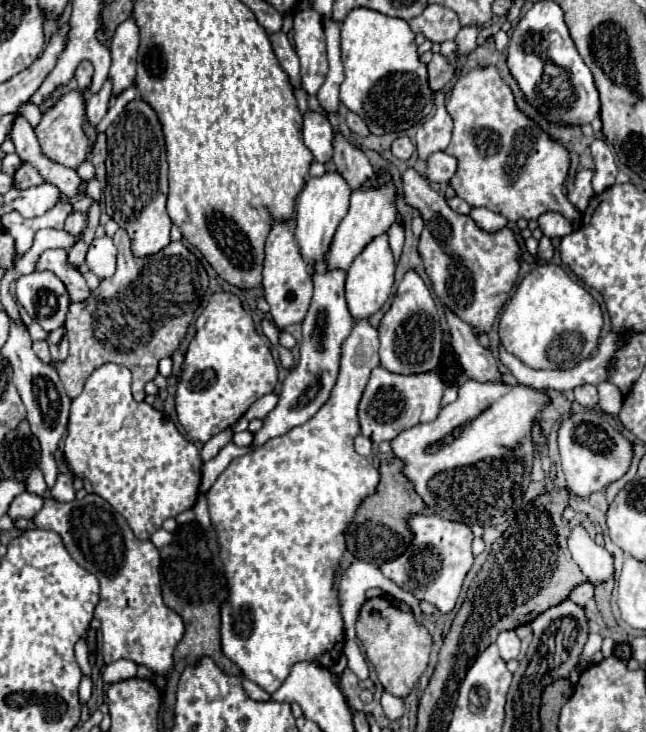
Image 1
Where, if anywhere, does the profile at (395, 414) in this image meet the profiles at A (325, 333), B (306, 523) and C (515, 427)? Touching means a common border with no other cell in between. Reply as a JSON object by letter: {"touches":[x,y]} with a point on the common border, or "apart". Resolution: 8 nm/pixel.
{"A":"apart","B":{"touches":[361,396]},"C":{"touches":[417,423]}}

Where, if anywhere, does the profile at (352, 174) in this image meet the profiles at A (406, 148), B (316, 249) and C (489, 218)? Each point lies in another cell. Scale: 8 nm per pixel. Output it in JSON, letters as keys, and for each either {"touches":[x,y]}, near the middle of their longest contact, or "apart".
{"A":"apart","B":{"touches":[345,180]},"C":"apart"}

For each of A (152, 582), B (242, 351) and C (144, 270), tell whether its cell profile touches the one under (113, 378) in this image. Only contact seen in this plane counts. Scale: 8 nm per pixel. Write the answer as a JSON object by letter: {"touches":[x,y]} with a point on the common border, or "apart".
{"A":{"touches":[122,516]},"B":{"touches":[190,439]},"C":{"touches":[113,363]}}

